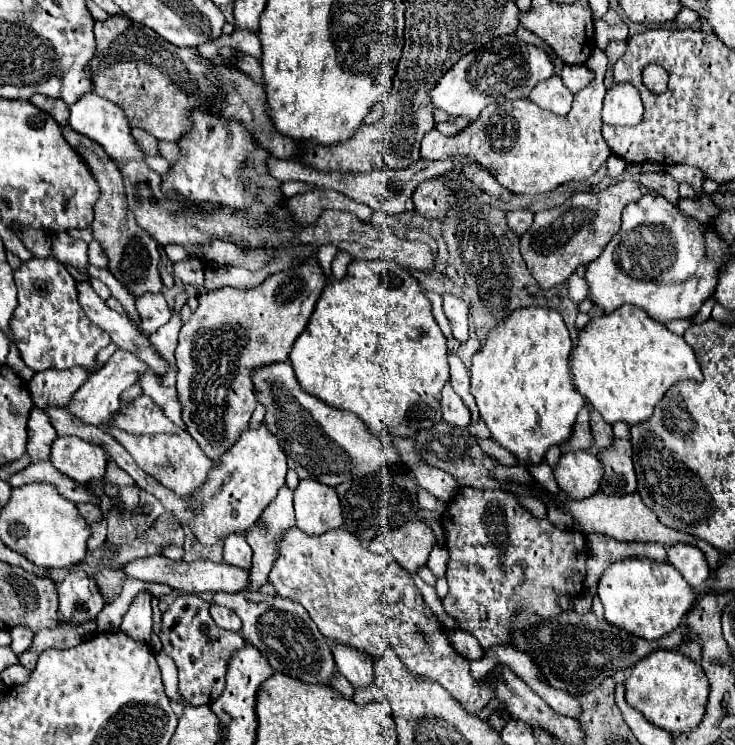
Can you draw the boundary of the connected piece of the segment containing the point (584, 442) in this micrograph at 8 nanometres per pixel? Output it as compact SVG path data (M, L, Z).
M583 408L573 424L571 438L565 440L559 448L561 452L577 452L577 450L591 450L591 446L593 446L593 436L589 428L589 412L587 408Z

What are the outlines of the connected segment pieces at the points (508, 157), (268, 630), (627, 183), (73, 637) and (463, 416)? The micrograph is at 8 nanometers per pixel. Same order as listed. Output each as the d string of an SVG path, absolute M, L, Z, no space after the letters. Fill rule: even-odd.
M597 76L575 94L573 108L567 116L555 116L539 108L531 100L509 100L487 106L459 136L447 138L435 128L421 142L421 156L431 160L467 156L487 168L491 176L515 194L543 194L569 180L587 180L601 164L607 162L611 150L601 136L601 104L605 98L603 76Z
M215 592L213 602L235 610L243 622L243 636L251 642L261 654L267 656L275 672L299 678L311 684L329 684L335 672L335 660L327 638L319 632L317 624L309 618L307 610L293 600L267 596L261 592Z
M623 180L595 194L577 192L561 206L535 214L531 228L525 234L521 234L519 246L521 246L521 256L531 276L537 280L537 284L543 290L565 284L567 278L581 264L593 262L603 252L605 244L619 232L621 212L625 204L639 200L639 196L641 196L639 184L631 180Z
M59 620L59 624L55 628L43 628L35 634L33 644L29 646L27 652L19 654L19 664L27 670L35 670L37 658L43 650L47 648L73 648L75 644L81 644L87 636L95 636L97 634L97 622L89 620L83 624L69 624Z
M449 382L441 390L441 410L443 410L443 420L449 424L465 428L471 422L471 410L463 402L463 398L451 388Z

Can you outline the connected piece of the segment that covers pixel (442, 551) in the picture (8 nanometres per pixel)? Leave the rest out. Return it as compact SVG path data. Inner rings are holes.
M435 544L435 548L431 550L431 556L429 556L427 566L431 568L431 572L435 576L443 576L445 574L445 568L447 568L447 560L449 560L447 548L441 546L441 544Z

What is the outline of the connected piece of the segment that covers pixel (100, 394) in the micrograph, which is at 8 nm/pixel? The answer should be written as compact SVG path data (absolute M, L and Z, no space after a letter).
M115 350L113 356L107 360L107 364L99 372L95 372L93 376L89 376L81 384L81 388L71 396L71 400L65 404L67 412L71 412L73 416L77 416L85 424L99 426L101 422L107 420L107 416L113 416L113 412L117 412L121 392L125 388L129 388L131 384L137 384L137 376L143 370L147 370L147 364L143 364L141 360L137 360L131 352L127 352L127 350Z

